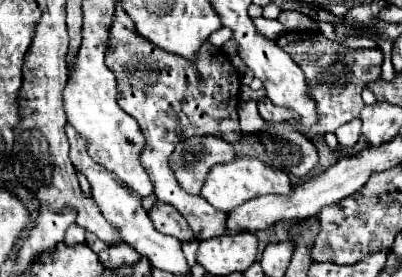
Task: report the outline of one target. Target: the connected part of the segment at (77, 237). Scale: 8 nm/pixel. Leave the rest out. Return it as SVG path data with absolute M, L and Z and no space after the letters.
M71 225L65 233L65 239L63 239L65 245L77 245L77 243L85 243L85 229L81 229L79 225Z

